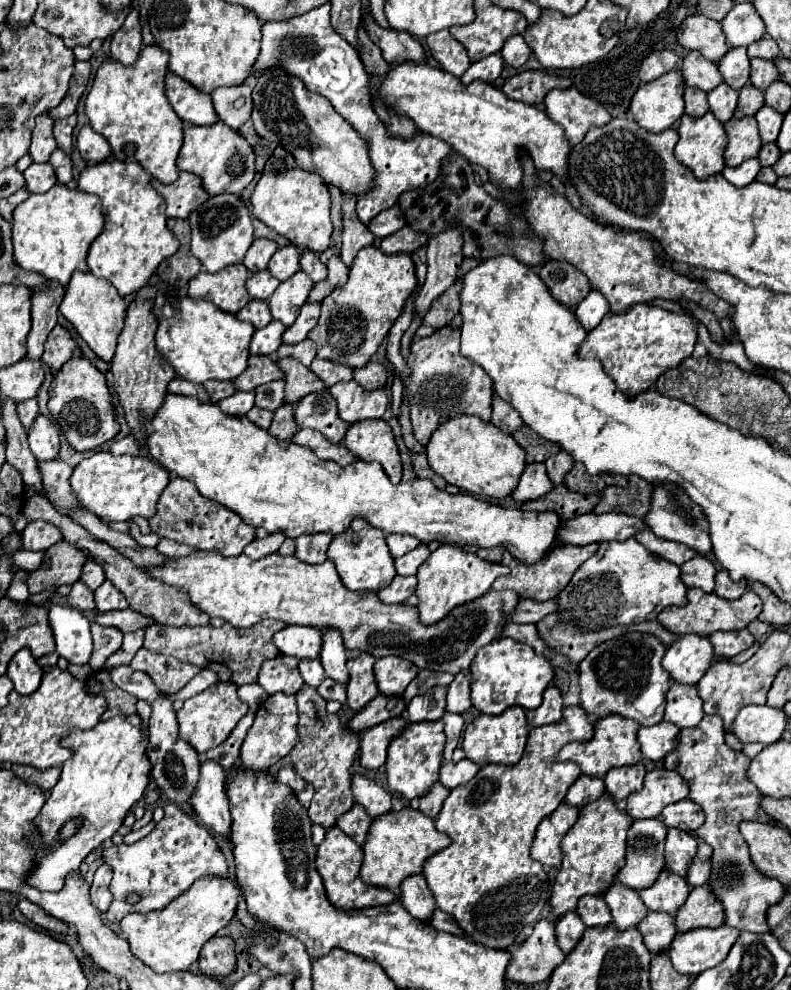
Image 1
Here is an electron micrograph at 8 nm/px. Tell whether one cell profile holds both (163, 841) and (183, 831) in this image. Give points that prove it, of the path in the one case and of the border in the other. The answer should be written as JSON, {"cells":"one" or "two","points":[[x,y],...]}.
{"cells":"one","points":[[173,834]]}

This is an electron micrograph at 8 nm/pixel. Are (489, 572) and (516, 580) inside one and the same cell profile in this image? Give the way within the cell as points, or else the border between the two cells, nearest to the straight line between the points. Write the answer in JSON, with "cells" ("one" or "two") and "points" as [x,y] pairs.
{"cells":"two","points":[[491,589],[492,584],[496,581],[496,578],[509,575],[508,566],[503,565],[501,563]]}

